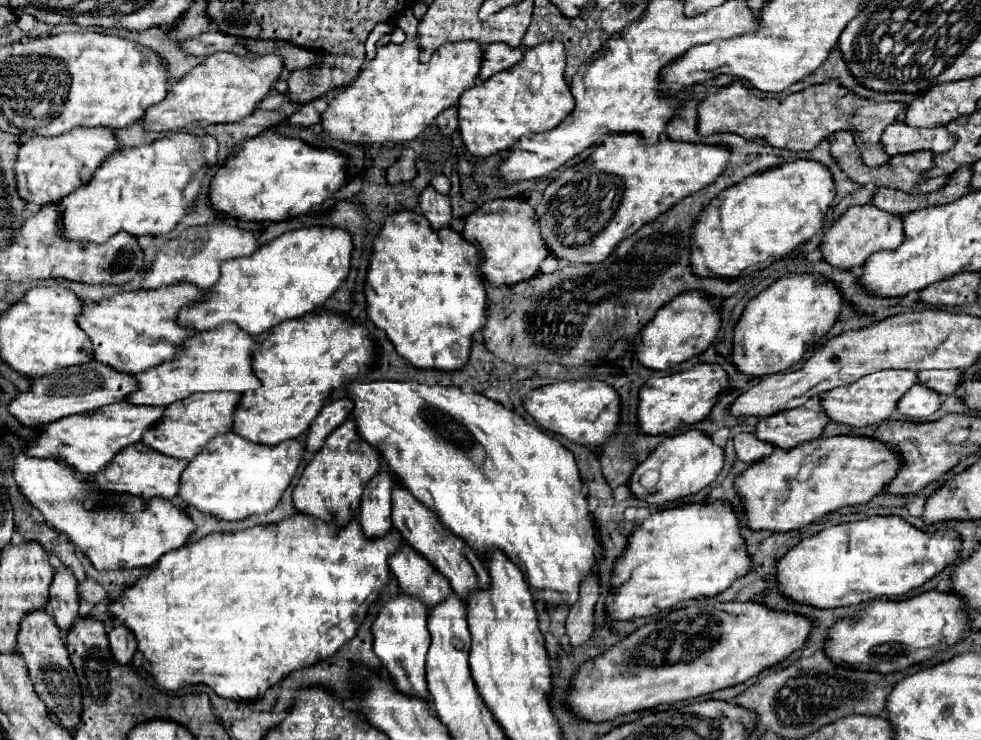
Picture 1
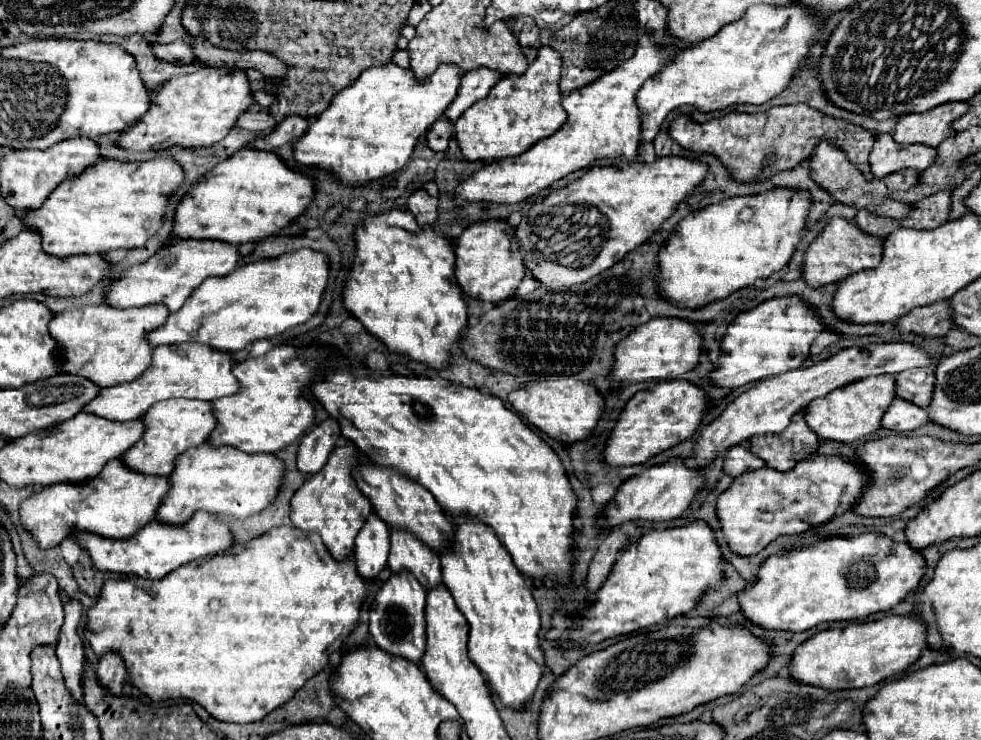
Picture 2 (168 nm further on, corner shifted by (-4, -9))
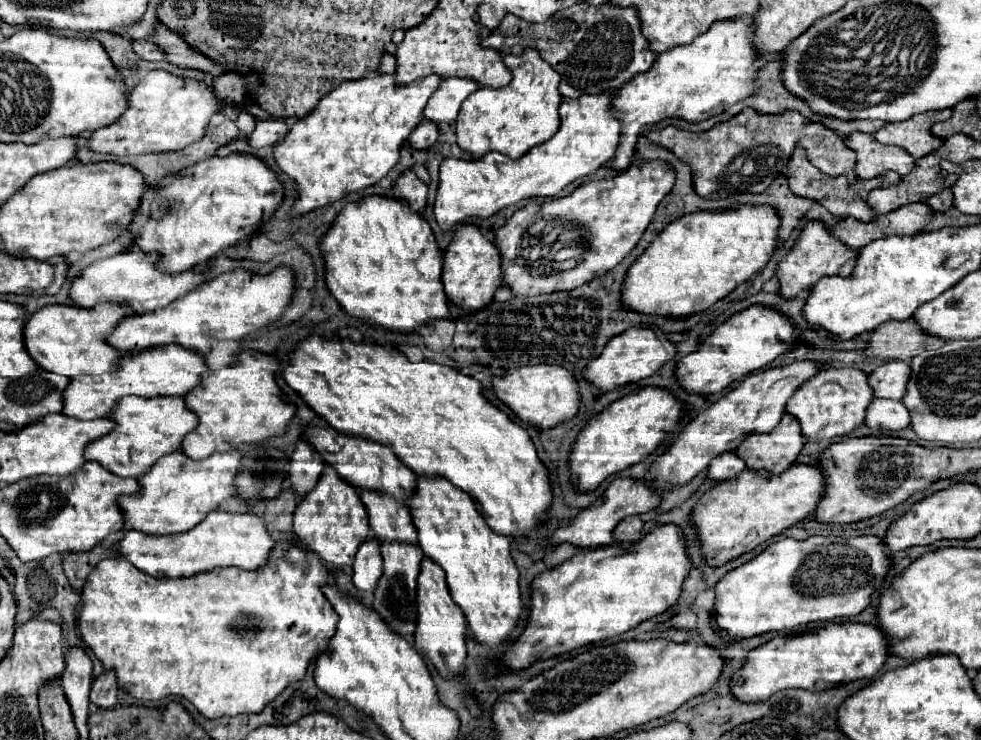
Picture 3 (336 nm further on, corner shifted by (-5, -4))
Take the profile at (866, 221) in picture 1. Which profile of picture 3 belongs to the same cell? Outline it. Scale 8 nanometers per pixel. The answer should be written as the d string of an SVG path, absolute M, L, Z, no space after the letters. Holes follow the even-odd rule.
M809 221L801 233L801 237L797 239L795 247L789 251L789 255L779 263L777 267L777 277L781 281L781 289L779 293L783 297L797 297L799 293L811 289L821 277L825 275L841 275L841 277L849 277L853 273L853 267L857 263L857 255L859 251L851 249L849 245L845 245L843 241L839 241L827 227L823 221Z

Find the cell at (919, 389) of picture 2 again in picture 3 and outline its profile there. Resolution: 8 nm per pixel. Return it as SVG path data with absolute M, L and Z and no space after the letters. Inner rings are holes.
M889 361L871 373L869 383L873 383L875 397L901 401L907 393L907 383L911 377L911 365L905 361Z

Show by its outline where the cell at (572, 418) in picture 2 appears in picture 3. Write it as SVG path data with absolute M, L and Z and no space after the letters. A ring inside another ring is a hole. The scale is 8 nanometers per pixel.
M535 365L535 367L521 367L521 369L511 369L501 377L493 379L495 395L513 409L513 413L525 421L531 423L539 429L551 429L563 421L571 421L581 405L581 395L579 395L579 385L575 377L567 371L561 369L559 365Z

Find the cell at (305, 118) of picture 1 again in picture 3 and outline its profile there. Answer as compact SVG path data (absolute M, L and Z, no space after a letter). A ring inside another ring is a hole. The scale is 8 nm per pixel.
M265 119L257 123L255 131L249 135L249 143L253 147L277 145L285 139L287 133L289 133L289 125L285 119Z

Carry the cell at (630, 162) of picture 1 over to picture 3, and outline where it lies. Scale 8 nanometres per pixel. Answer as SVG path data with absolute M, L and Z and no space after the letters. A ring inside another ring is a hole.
M643 161L629 165L629 169L617 173L615 177L587 181L567 197L549 199L549 203L531 201L527 207L515 211L513 217L495 233L495 245L499 245L501 249L505 267L503 285L509 285L515 295L531 297L539 293L575 289L585 281L607 273L637 245L637 241L649 227L657 205L663 201L665 195L673 191L673 185L675 173L665 161Z

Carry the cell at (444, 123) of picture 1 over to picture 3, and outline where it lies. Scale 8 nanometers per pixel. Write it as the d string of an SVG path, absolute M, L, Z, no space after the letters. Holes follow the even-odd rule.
M421 121L417 129L413 131L413 137L409 139L409 145L415 149L429 149L439 139L439 127L433 121Z

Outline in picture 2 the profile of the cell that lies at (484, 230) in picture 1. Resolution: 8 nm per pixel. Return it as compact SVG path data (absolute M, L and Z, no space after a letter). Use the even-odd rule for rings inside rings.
M486 220L470 224L458 238L454 254L454 274L462 292L470 298L480 298L484 302L502 302L512 298L526 274L518 252L516 234L504 220Z

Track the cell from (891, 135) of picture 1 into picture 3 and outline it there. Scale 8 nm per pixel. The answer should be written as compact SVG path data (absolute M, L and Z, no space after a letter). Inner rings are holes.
M851 133L847 145L857 151L857 177L859 179L873 179L887 171L897 171L899 175L907 175L915 167L915 157L901 147L883 145L875 141L873 135L867 133Z

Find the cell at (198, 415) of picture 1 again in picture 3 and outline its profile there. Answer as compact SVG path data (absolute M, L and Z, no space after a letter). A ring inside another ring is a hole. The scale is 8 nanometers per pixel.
M125 397L125 401L121 401L121 405L117 405L111 413L111 419L117 421L117 429L89 445L85 459L101 463L119 477L135 479L145 475L159 457L179 451L185 435L197 427L197 415L193 415L193 411L185 405L185 397Z

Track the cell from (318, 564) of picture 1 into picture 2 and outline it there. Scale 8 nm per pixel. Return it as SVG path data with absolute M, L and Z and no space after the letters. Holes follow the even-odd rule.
M272 528L270 532L246 542L246 544L234 544L228 552L220 552L214 556L200 558L198 562L190 562L180 566L178 570L170 572L162 580L144 580L144 578L106 578L104 586L100 590L100 596L92 608L88 608L86 616L86 630L88 630L88 642L92 650L98 656L104 656L108 650L120 654L120 658L126 664L128 682L136 686L144 696L148 696L152 702L158 700L176 700L176 698L188 698L192 702L198 702L212 718L220 722L260 722L266 714L270 714L274 708L288 702L296 690L300 690L314 674L324 670L328 666L328 658L332 652L338 652L350 632L354 630L360 614L362 600L366 596L366 580L360 578L360 574L354 568L354 562L336 562L326 546L318 540L318 536L302 536L302 538L290 538L288 540L288 528Z

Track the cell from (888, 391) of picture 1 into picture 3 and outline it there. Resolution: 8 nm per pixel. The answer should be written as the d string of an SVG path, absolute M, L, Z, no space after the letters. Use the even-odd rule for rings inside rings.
M823 369L813 381L805 383L801 391L797 391L787 405L787 413L797 417L801 423L801 431L807 439L833 439L843 437L855 431L865 423L865 411L873 401L873 387L869 385L869 375L861 369Z

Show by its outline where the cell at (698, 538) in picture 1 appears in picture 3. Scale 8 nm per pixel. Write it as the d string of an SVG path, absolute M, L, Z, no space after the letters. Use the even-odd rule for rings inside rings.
M657 525L649 531L639 543L629 549L619 545L607 545L597 549L585 549L575 553L563 565L541 573L533 581L533 601L531 601L531 615L529 625L521 633L521 637L507 649L505 661L511 669L523 669L539 659L551 659L555 655L569 653L577 647L599 643L609 637L621 635L639 623L665 613L667 609L675 607L683 589L683 581L687 579L689 571L693 569L687 557L687 537L679 531L677 525Z

